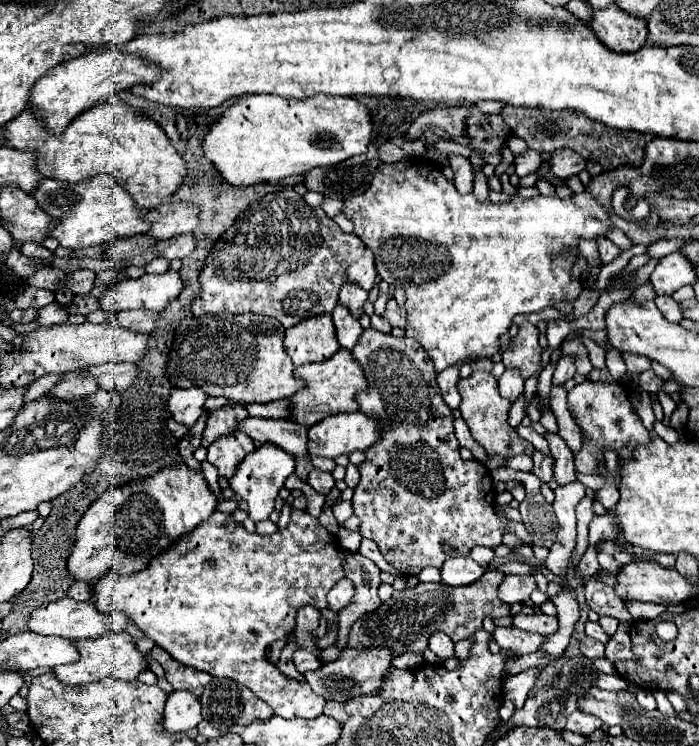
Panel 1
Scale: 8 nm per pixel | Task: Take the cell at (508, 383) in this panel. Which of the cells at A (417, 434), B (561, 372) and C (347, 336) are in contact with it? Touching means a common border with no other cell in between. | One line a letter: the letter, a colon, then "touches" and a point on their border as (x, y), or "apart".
A: apart
B: apart
C: apart

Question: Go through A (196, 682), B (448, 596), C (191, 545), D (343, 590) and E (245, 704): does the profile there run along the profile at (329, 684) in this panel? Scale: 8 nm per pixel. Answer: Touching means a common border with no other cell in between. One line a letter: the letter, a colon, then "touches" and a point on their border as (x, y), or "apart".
A: apart
B: touches (373, 646)
C: touches (315, 692)
D: apart
E: apart

